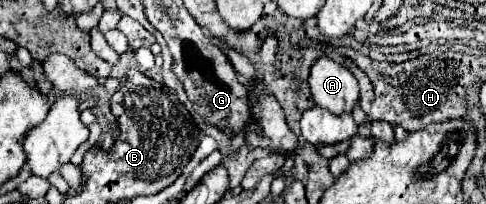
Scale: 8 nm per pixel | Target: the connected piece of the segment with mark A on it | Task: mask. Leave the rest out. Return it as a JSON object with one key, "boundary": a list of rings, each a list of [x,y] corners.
{"boundary":[[[328,57],[318,59],[310,71],[310,89],[314,103],[328,109],[334,115],[352,113],[360,101],[356,77],[340,63]]]}

